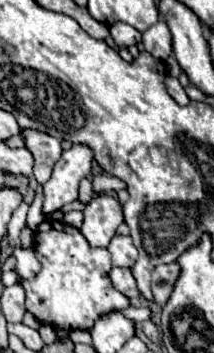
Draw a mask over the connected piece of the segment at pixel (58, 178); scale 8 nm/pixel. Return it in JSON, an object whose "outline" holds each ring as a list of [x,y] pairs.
{"outline":[[[73,145],[69,151],[63,151],[61,159],[55,163],[53,167],[53,175],[51,179],[43,185],[43,215],[49,217],[55,211],[59,211],[65,203],[71,203],[77,199],[77,189],[79,189],[79,181],[83,177],[91,175],[91,163],[93,163],[93,153],[87,145]]]}

